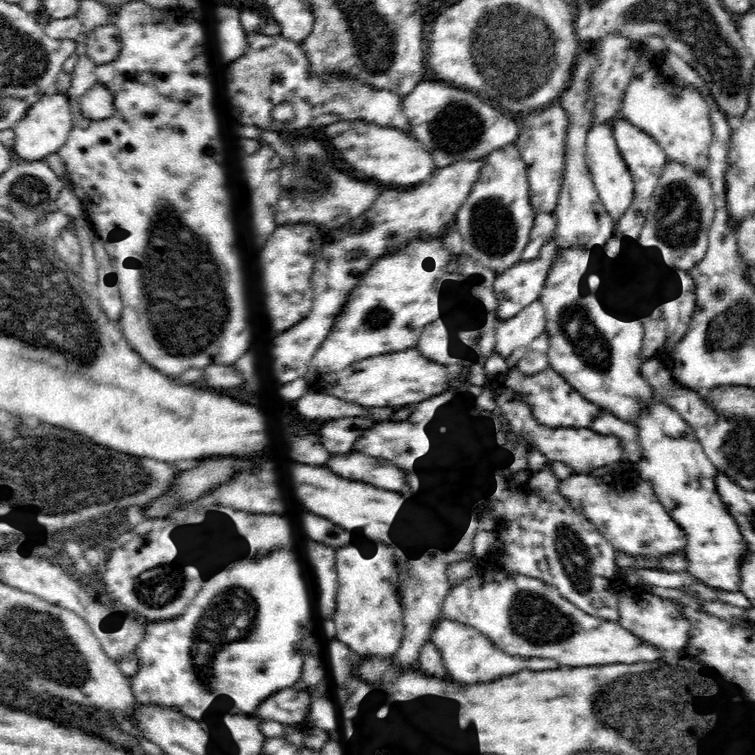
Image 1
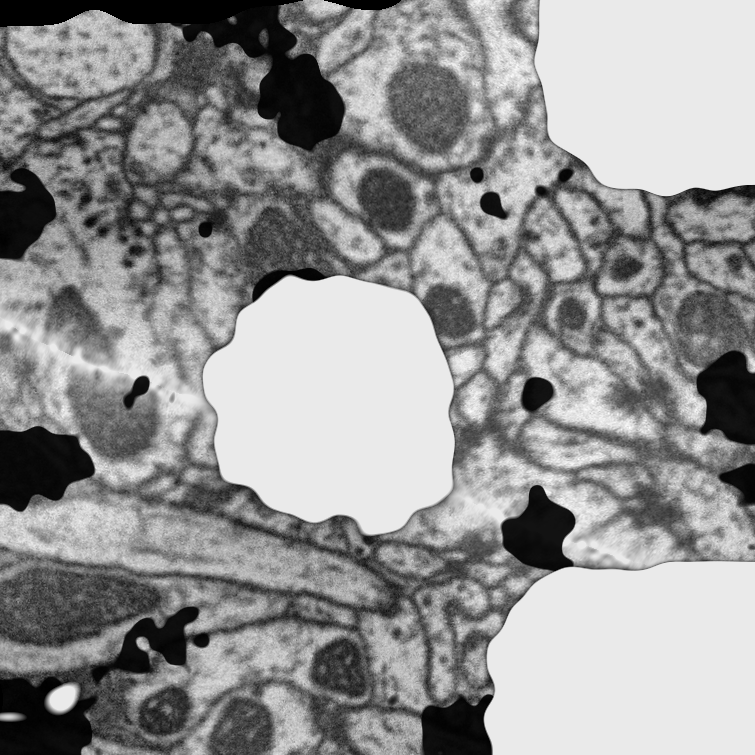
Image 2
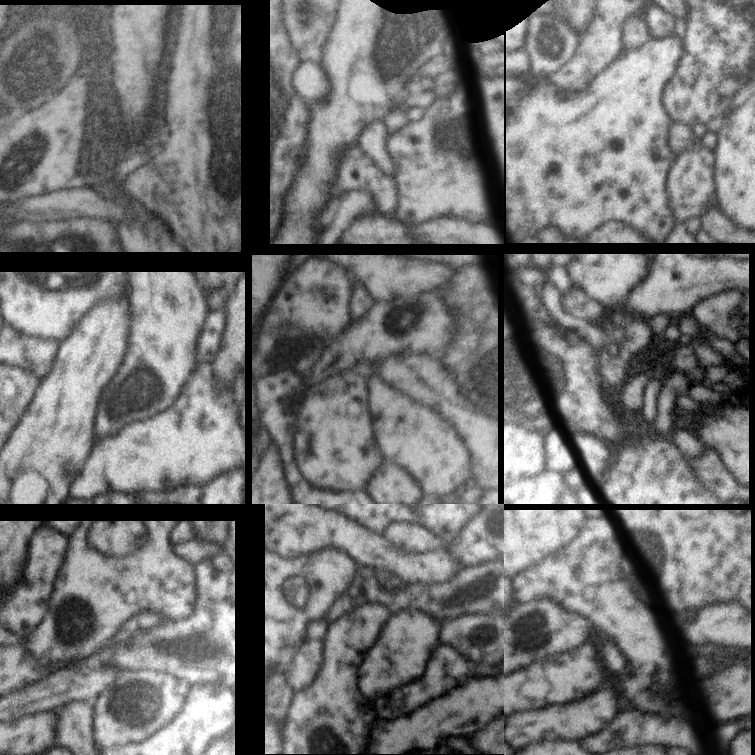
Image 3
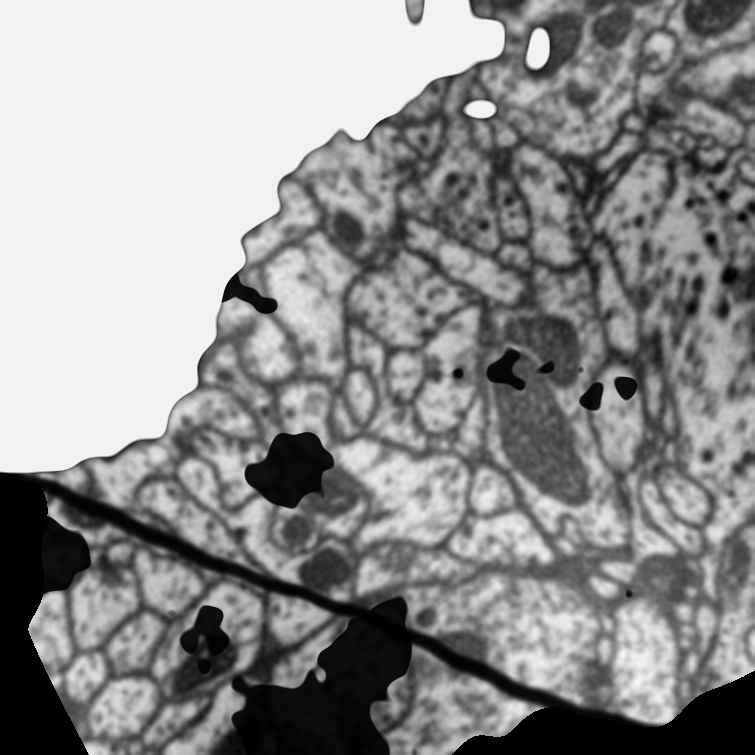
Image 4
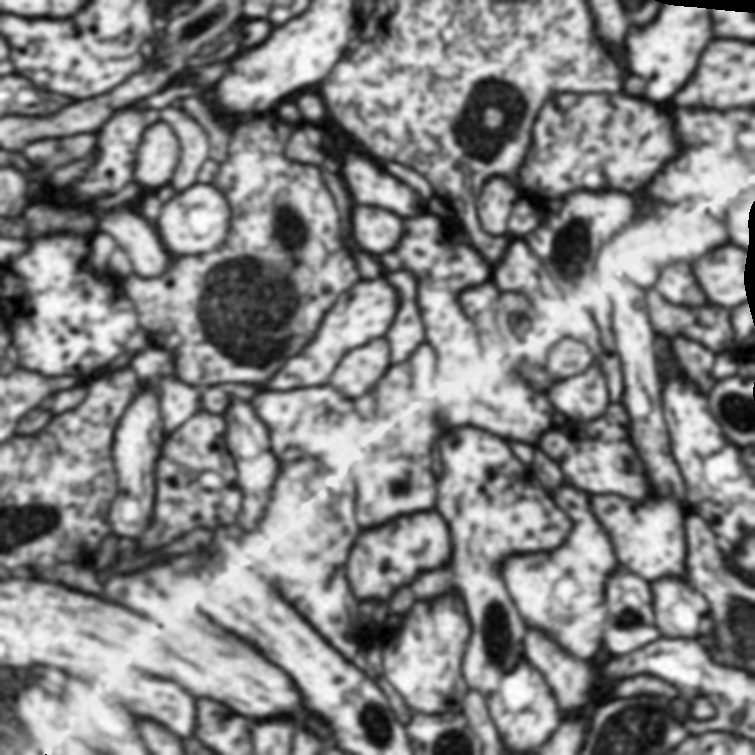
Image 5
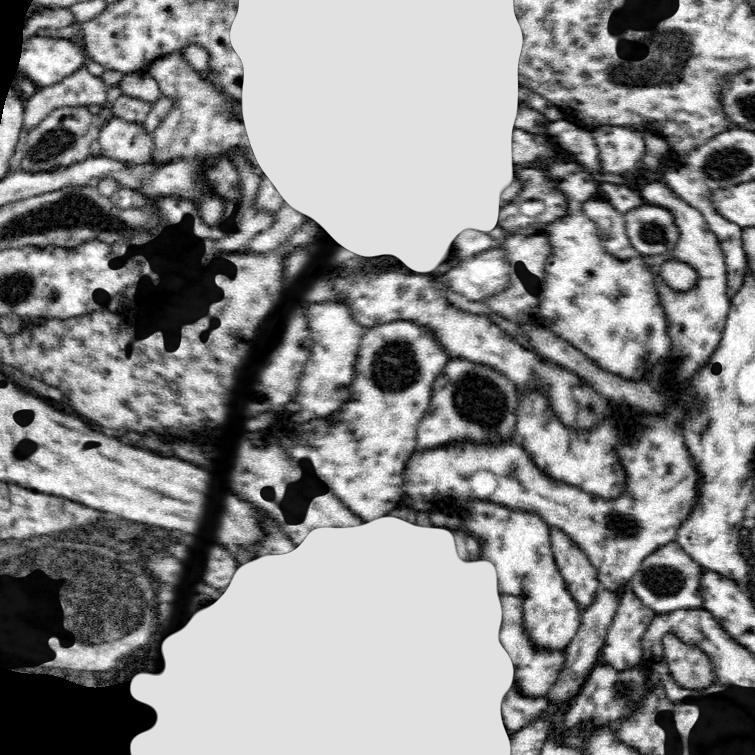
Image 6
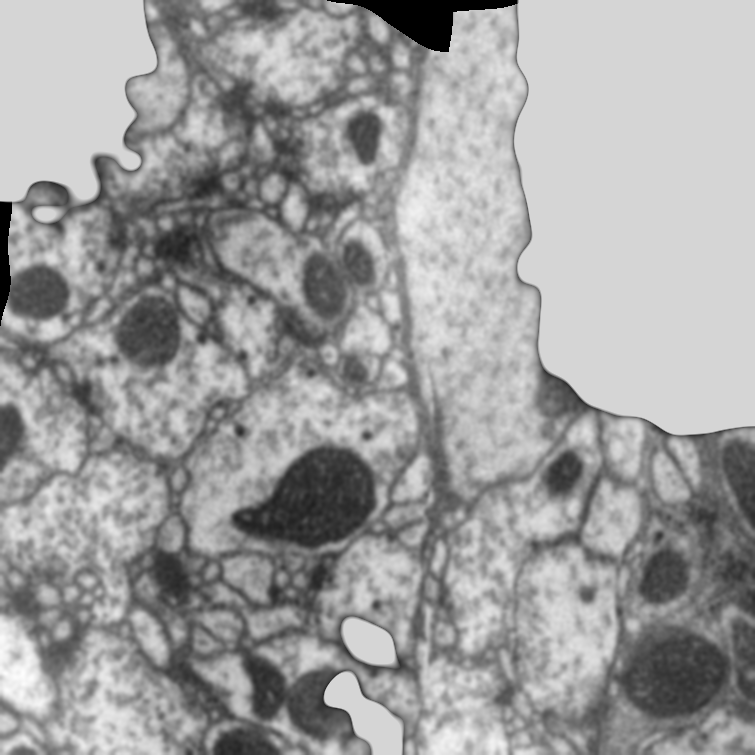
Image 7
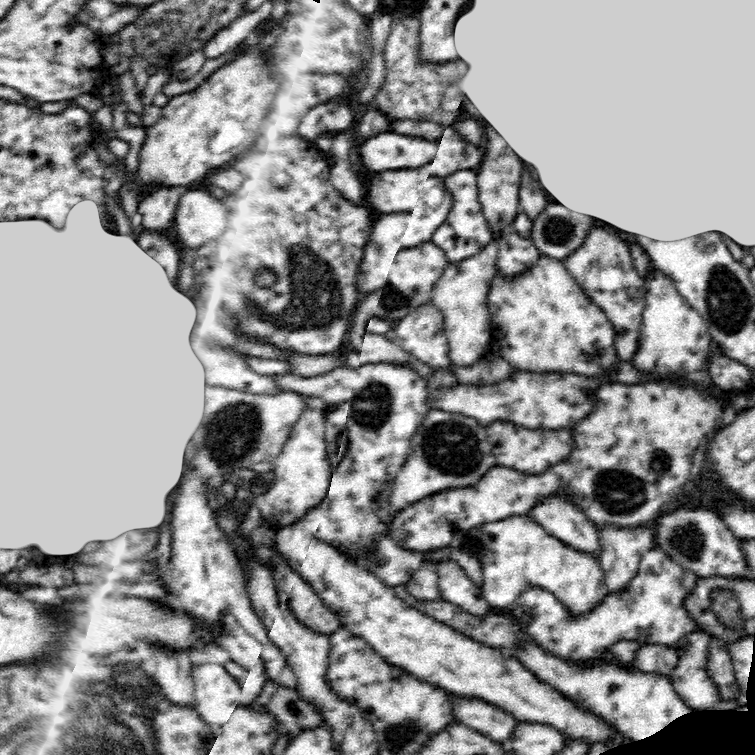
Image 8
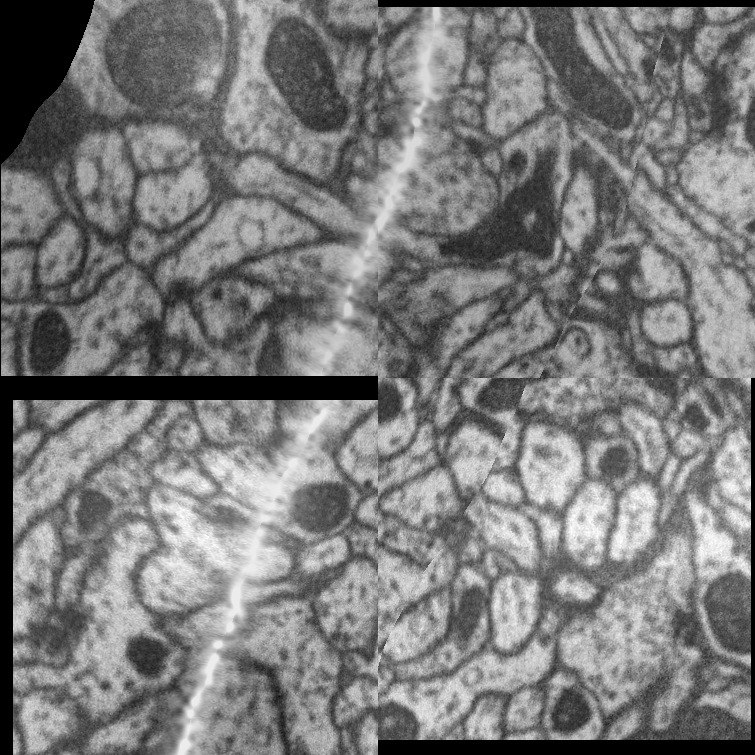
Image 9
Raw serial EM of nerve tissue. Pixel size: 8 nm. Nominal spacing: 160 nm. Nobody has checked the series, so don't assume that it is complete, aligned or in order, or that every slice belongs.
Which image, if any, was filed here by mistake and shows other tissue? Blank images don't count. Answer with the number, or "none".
7

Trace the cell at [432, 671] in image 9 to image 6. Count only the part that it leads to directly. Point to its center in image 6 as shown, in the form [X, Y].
[652, 228]

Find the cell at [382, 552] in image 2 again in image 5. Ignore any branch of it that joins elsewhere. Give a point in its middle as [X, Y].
[380, 561]

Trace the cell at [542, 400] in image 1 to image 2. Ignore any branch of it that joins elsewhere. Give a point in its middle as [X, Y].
[569, 450]

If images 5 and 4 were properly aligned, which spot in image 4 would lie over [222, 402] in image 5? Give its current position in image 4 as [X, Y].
[495, 275]

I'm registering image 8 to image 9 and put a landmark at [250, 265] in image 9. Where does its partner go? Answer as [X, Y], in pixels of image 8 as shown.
[257, 588]

